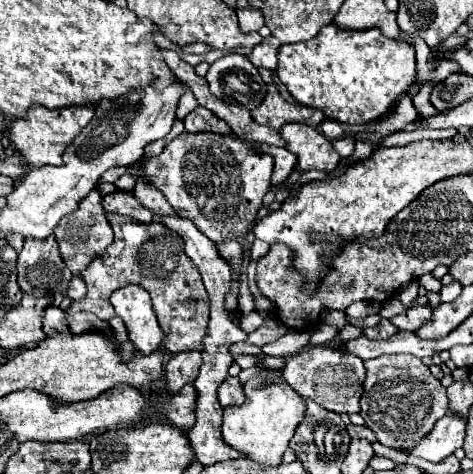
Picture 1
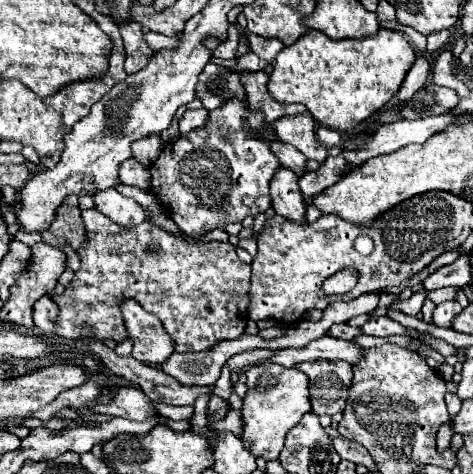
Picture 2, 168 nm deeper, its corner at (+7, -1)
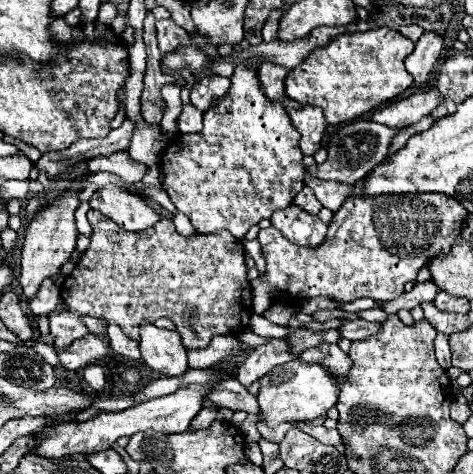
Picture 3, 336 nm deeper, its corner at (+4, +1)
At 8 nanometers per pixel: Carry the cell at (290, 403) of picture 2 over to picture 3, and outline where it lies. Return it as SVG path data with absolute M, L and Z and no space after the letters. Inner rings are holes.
M291 360L283 366L275 366L277 372L265 374L259 382L259 416L263 418L265 426L277 428L283 422L291 420L313 420L323 416L329 408L335 406L337 396L339 396L339 386L331 378L331 374L321 366L321 364L307 364L303 360Z

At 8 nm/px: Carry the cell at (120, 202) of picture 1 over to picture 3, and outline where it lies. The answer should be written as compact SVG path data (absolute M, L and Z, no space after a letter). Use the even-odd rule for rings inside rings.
M115 184L97 190L89 204L93 210L99 210L101 214L115 220L121 228L131 232L141 232L161 220L161 216L151 210L139 194L127 192L123 186Z

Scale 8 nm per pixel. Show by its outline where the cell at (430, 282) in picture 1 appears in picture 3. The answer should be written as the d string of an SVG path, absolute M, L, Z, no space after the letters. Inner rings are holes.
M437 334L435 338L435 358L439 362L441 368L451 368L451 352L449 352L449 344L447 344L447 334Z

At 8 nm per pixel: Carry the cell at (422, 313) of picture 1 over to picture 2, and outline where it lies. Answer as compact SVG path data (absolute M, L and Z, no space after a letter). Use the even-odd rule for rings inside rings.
M382 316L382 318L370 318L362 328L360 328L364 334L370 334L370 336L380 336L380 338L386 338L386 336L392 336L392 334L406 334L406 328L394 320L390 320L388 316Z

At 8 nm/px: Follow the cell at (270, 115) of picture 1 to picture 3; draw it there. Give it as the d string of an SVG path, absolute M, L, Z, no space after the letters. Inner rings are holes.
M261 64L259 66L259 82L261 82L261 90L273 100L273 102L281 102L285 108L293 106L293 108L301 108L297 102L291 102L283 90L283 82L287 76L287 68L283 66L275 66L275 64Z

